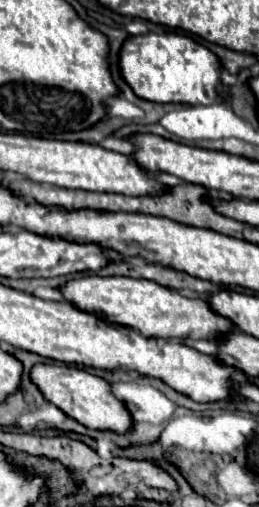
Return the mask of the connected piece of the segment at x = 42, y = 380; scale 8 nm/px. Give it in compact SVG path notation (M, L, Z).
M38 363L34 365L30 373L32 381L40 387L44 397L60 407L68 417L76 419L78 423L86 425L88 429L98 429L98 431L114 431L114 433L130 433L132 431L132 415L126 409L124 401L120 401L114 393L108 381L102 377L96 377L92 373L86 373L82 369L74 367L58 367L58 365L44 365Z

